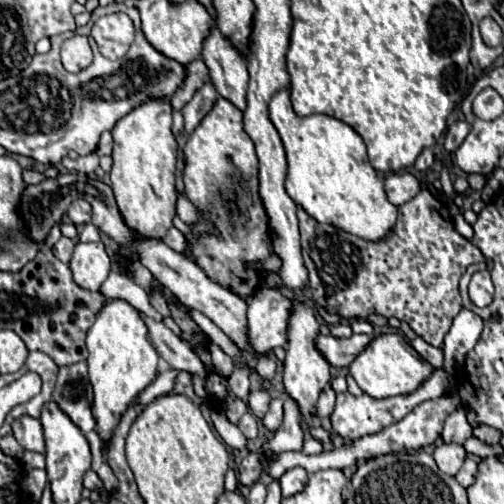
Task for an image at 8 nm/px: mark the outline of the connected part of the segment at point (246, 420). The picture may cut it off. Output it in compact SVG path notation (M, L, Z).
M246 413L246 415L240 419L238 427L240 427L240 431L244 433L246 439L256 439L256 435L258 435L258 423L256 423L256 417L254 417L254 415Z

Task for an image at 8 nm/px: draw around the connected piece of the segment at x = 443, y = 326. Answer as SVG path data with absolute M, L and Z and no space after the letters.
M422 189L414 199L398 207L398 219L394 227L380 241L366 241L334 225L318 223L302 207L298 207L298 221L302 235L302 255L310 273L312 301L316 307L322 307L328 313L336 313L340 317L366 319L372 313L382 317L396 317L406 321L426 343L442 347L452 319L462 311L458 281L468 265L482 261L482 253L456 231L452 215L440 199L436 199L428 189Z

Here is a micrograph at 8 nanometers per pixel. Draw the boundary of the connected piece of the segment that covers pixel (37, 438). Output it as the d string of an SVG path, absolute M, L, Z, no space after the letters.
M20 417L18 421L14 421L12 425L14 437L16 441L26 449L26 451L34 451L34 453L44 453L44 435L42 435L42 425L38 419L32 417Z

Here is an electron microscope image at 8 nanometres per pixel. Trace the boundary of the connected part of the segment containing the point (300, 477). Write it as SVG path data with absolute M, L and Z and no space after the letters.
M294 467L290 471L286 471L282 477L280 477L280 487L282 487L282 495L284 497L290 497L298 491L302 491L306 487L306 481L308 481L308 475L302 467Z

